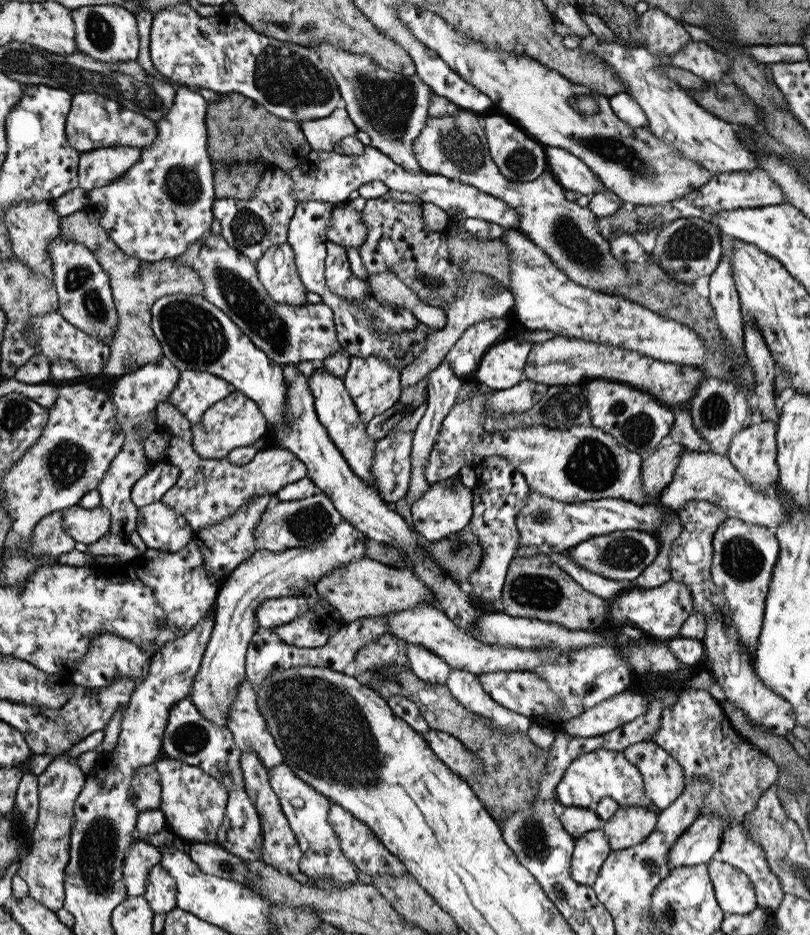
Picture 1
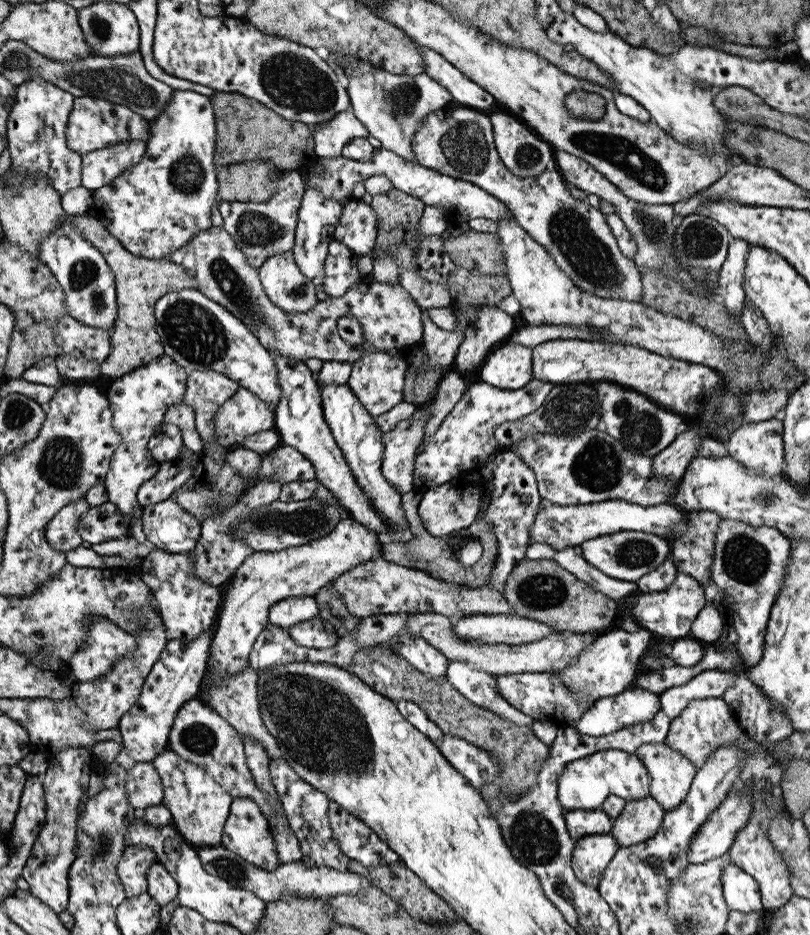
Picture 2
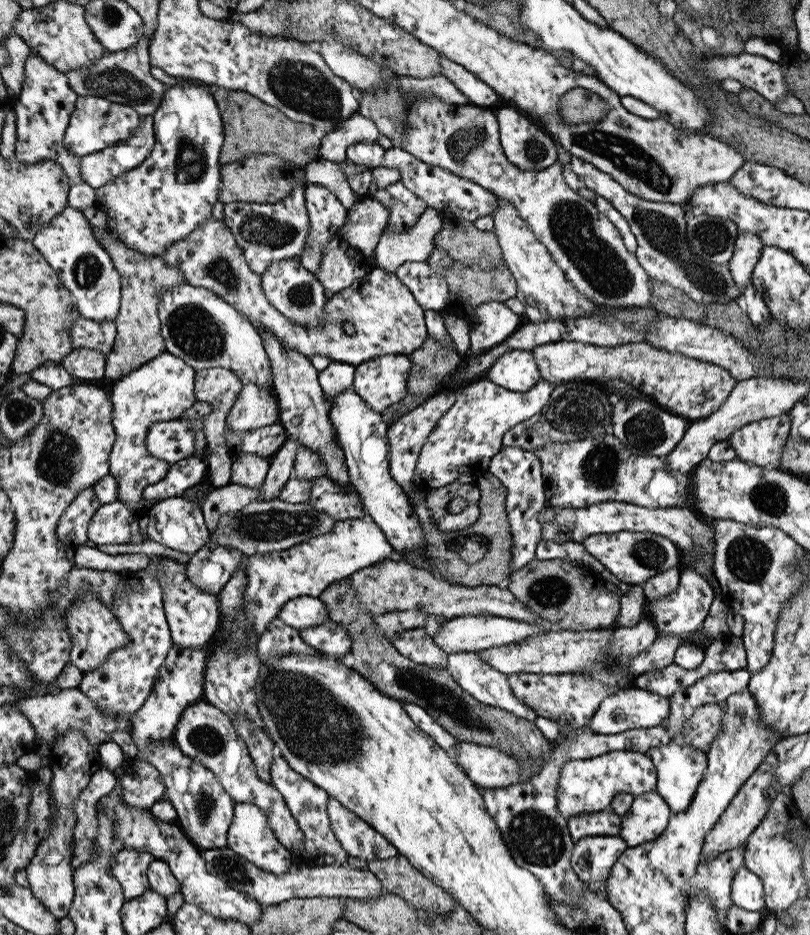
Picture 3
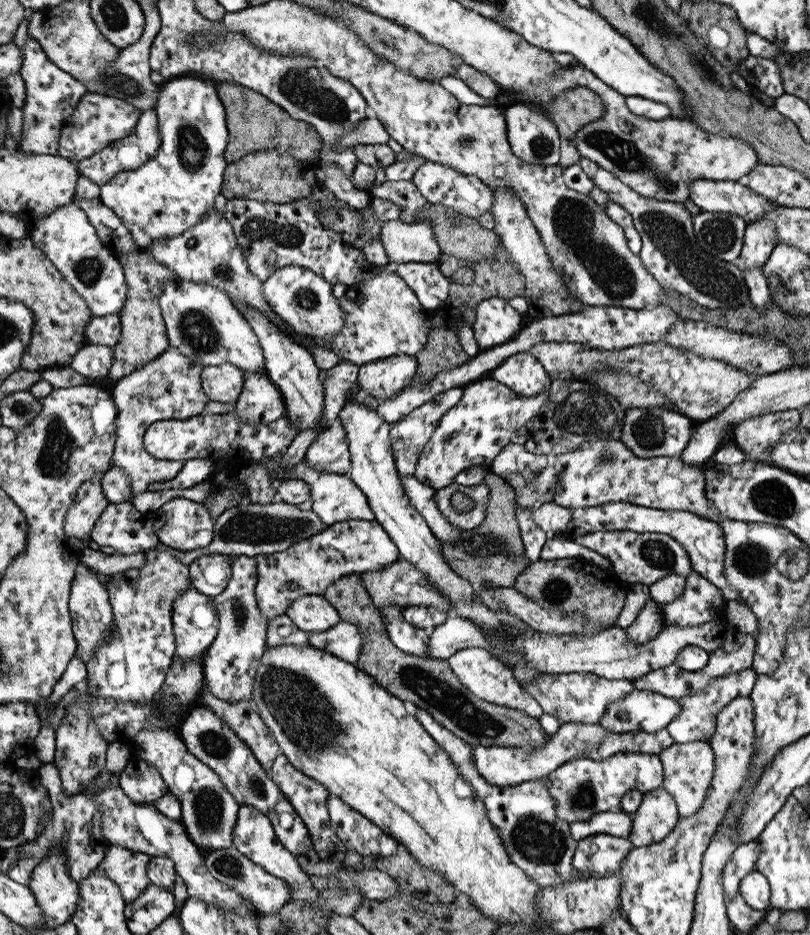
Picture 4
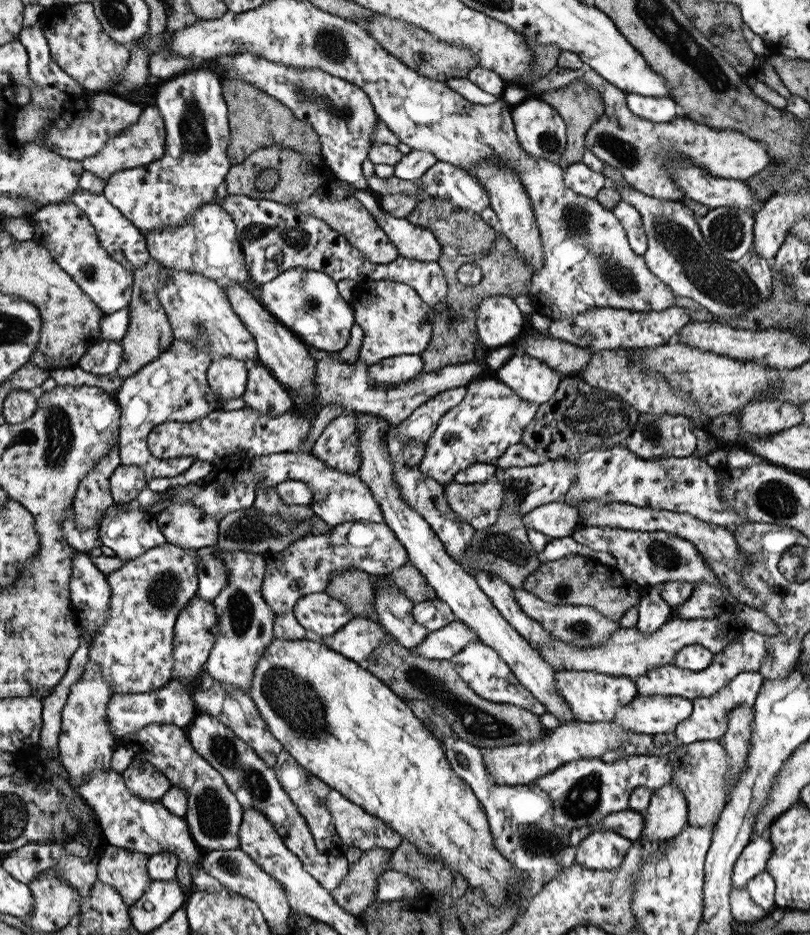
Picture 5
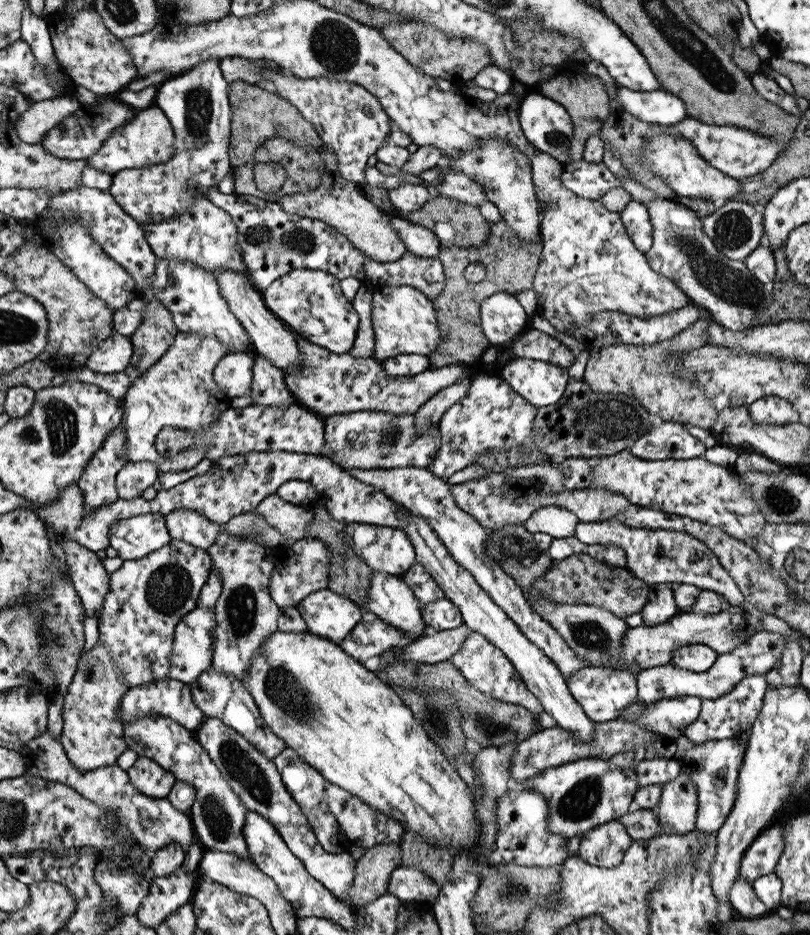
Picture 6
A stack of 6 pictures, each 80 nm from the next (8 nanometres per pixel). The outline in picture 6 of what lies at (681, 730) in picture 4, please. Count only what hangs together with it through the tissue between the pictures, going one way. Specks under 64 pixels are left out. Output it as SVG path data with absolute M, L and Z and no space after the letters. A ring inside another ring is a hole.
M748 676L734 686L734 690L715 700L702 699L702 710L692 724L684 730L683 736L695 744L707 741L734 739L738 734L750 732L754 728L756 717L762 712L767 682L763 676Z

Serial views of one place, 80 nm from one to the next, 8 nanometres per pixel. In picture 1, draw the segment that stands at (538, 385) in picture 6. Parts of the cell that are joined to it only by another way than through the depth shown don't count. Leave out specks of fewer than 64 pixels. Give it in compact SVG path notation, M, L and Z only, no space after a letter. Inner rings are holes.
M517 338L501 340L491 346L475 370L477 382L490 389L506 390L526 380L524 367L533 345Z

